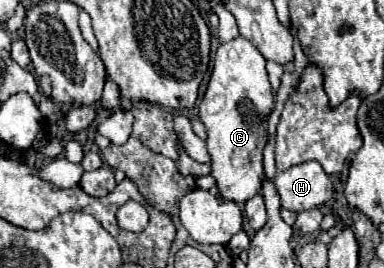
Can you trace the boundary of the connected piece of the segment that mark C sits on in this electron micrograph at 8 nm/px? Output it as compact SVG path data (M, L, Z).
M236 37L232 41L226 41L218 47L214 57L214 71L208 81L208 89L204 93L204 99L200 103L200 119L208 129L208 151L212 157L212 177L218 183L220 195L224 199L232 199L236 203L246 203L254 193L260 191L260 177L264 175L262 169L262 149L268 141L268 125L266 115L274 109L274 97L272 87L266 73L266 59L262 53L246 39Z

